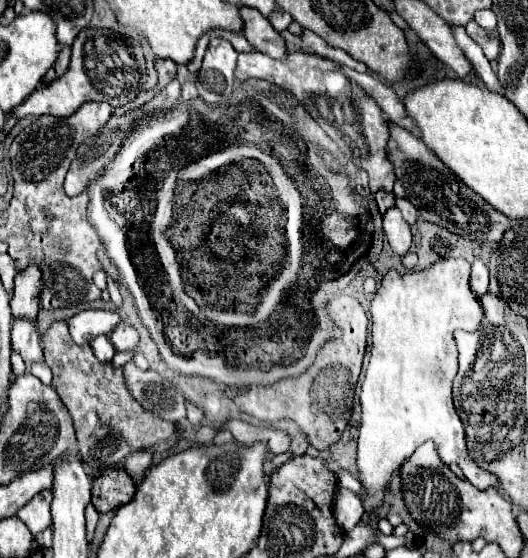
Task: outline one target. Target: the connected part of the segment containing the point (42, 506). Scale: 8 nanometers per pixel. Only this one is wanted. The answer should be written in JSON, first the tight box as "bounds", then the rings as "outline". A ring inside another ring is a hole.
{"bounds":[16,490,53,538],"outline":[[[44,490],[36,494],[16,514],[28,526],[32,538],[36,538],[46,528],[52,528],[52,514],[50,514],[50,510],[52,510],[52,506],[50,506],[52,504],[51,499],[53,499],[51,490]]]}

